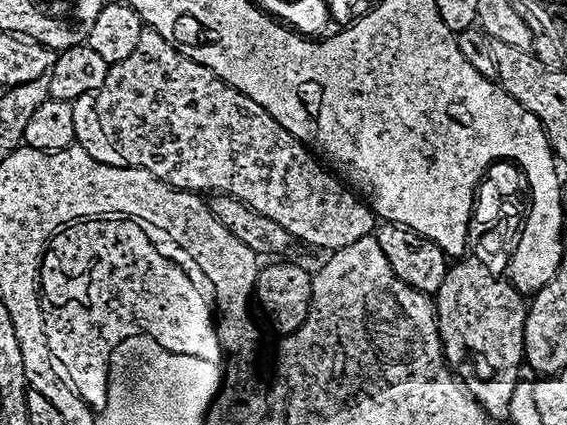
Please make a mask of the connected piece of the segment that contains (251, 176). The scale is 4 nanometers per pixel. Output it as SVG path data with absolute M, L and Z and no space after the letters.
M148 27L142 28L139 35L139 43L127 59L119 59L119 63L109 66L107 79L103 79L103 87L99 87L93 93L79 95L77 101L72 102L73 114L75 115L75 141L81 146L91 159L108 165L133 165L137 169L146 169L161 181L176 189L185 189L192 193L226 193L232 197L240 198L245 204L260 214L274 219L275 223L287 230L294 240L301 240L313 247L332 251L350 246L355 240L370 236L377 225L377 219L373 211L361 202L330 170L327 170L316 159L316 156L297 137L291 135L286 129L270 115L261 104L239 92L233 85L227 84L221 77L217 77L203 63L192 61L187 55L183 55L173 46L170 41L163 39L159 31Z

